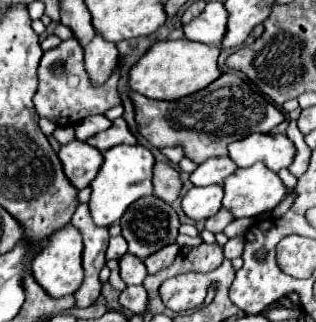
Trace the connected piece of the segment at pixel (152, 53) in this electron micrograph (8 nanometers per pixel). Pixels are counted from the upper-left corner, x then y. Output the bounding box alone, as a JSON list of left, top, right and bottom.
[129,38,219,100]

